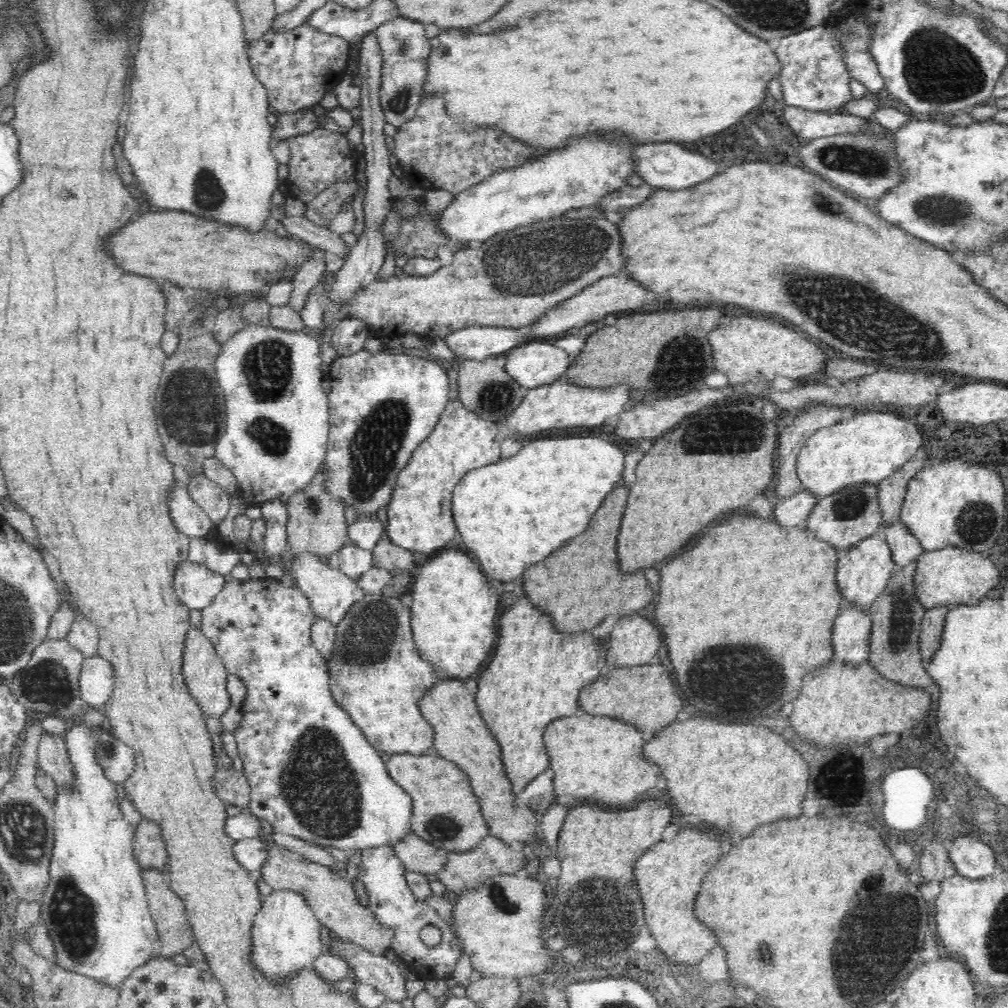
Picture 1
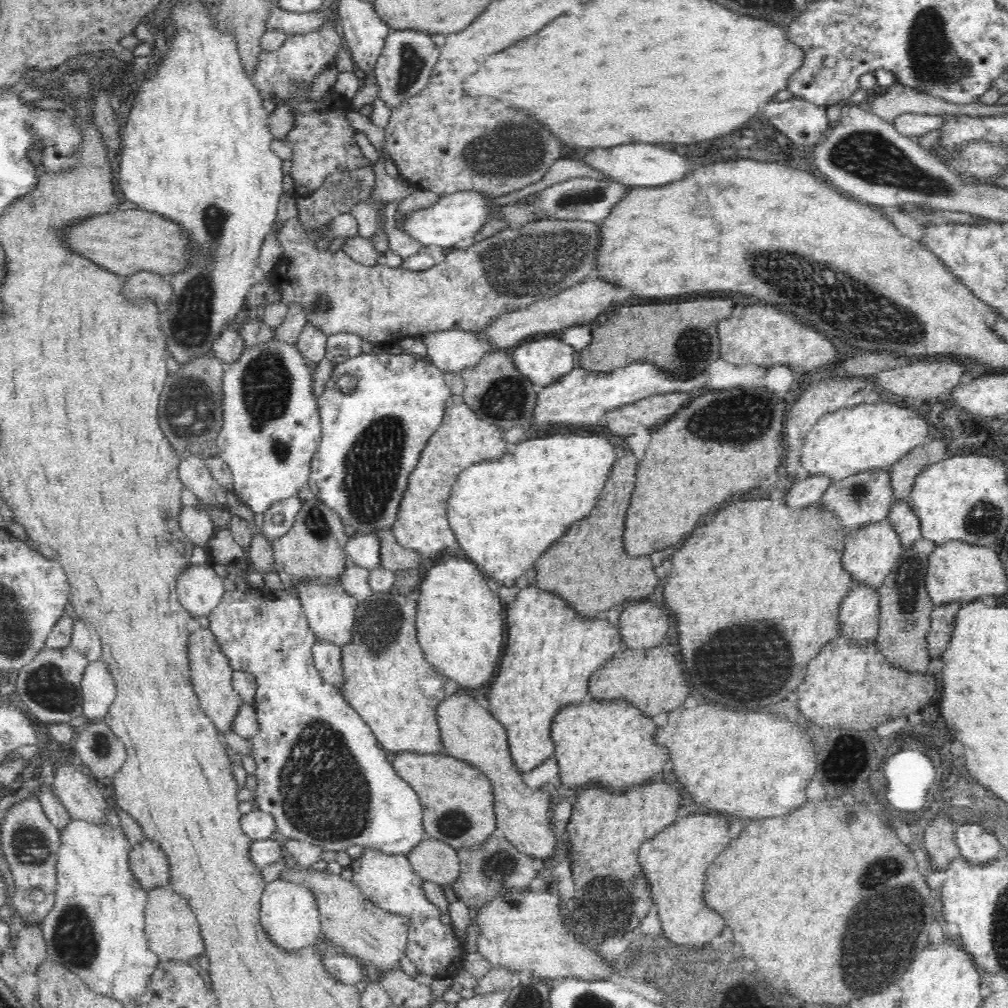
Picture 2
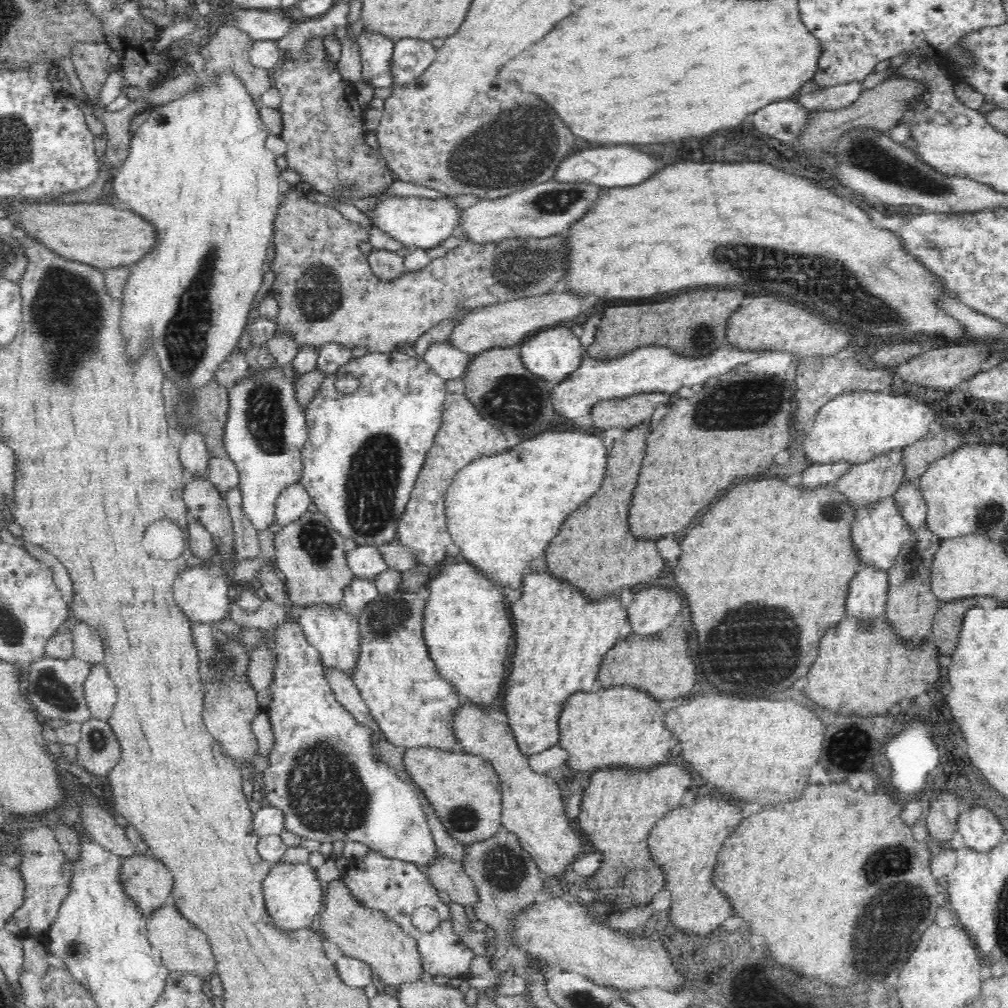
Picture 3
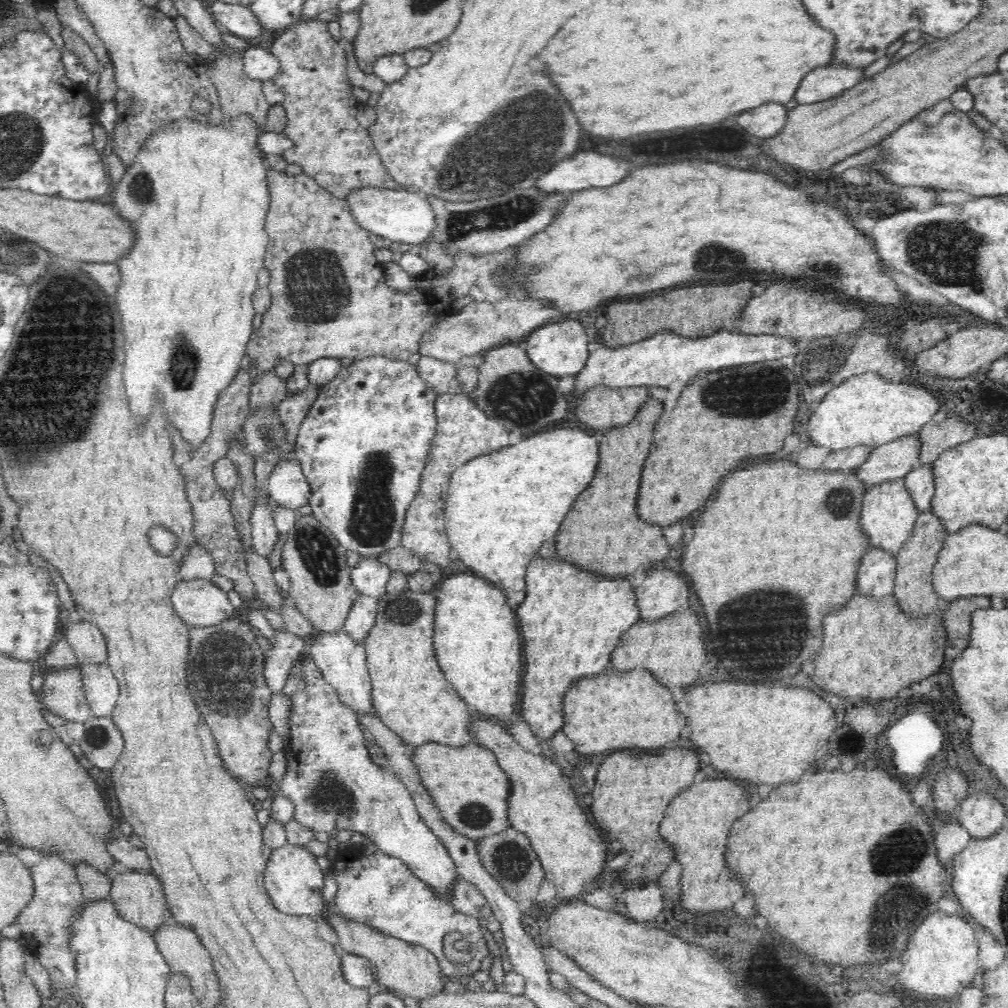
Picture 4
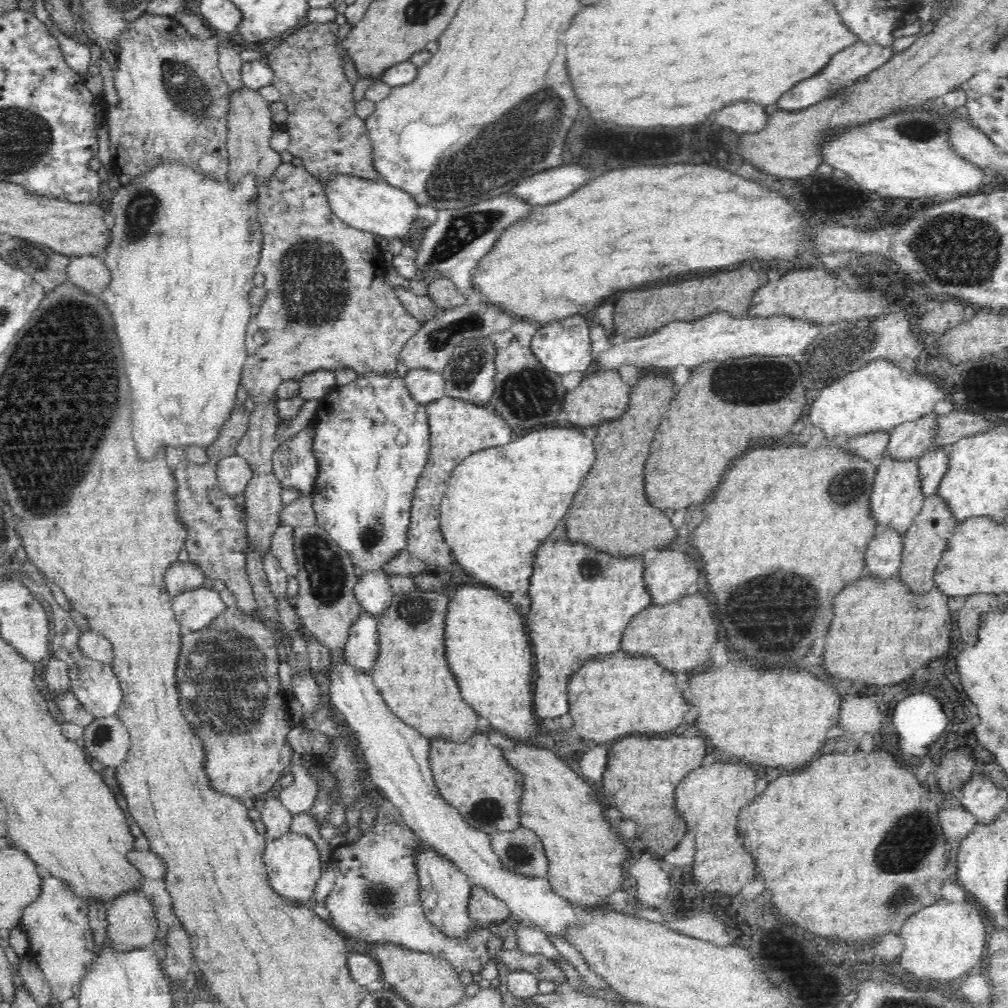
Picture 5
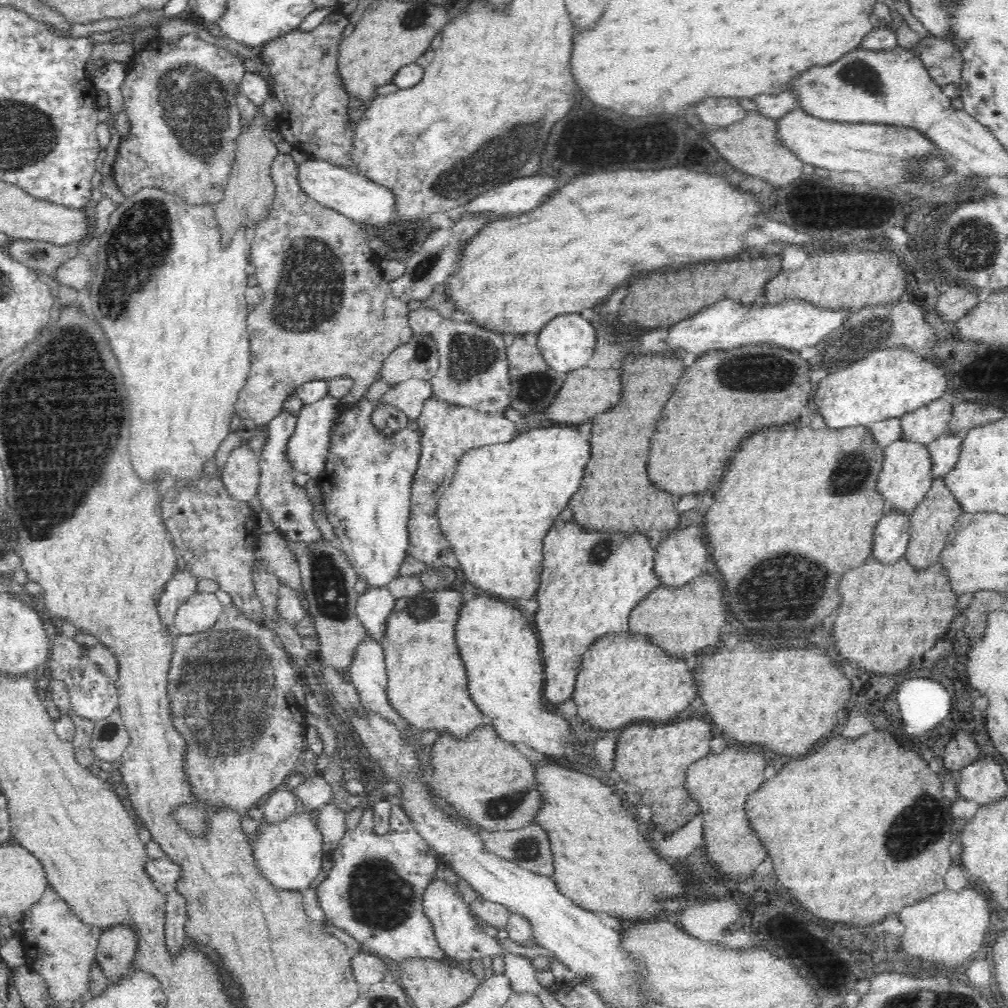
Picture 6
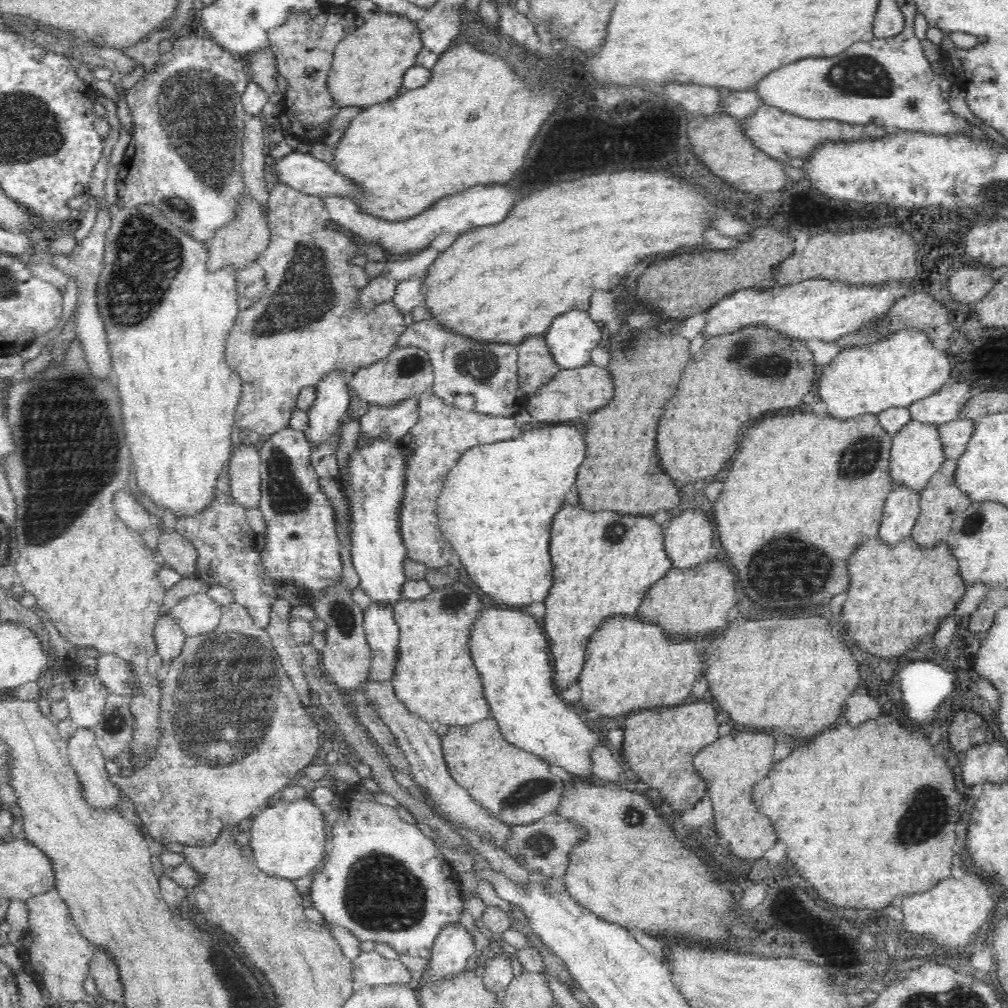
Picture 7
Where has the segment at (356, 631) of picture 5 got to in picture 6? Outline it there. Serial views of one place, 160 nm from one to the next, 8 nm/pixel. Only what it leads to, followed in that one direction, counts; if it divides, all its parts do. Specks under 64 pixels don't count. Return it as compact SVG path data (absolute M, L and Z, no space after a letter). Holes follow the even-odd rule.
M366 634L366 640L358 646L356 656L354 656L354 662L350 664L347 672L347 679L357 689L361 702L372 713L380 716L380 719L386 720L386 723L390 723L392 727L396 727L403 734L404 739L406 739L406 747L410 747L413 743L416 743L417 736L414 735L414 732L416 732L417 727L407 722L402 717L402 714L390 703L387 684L389 677L386 670L385 654L383 653L382 645L369 638L369 634Z

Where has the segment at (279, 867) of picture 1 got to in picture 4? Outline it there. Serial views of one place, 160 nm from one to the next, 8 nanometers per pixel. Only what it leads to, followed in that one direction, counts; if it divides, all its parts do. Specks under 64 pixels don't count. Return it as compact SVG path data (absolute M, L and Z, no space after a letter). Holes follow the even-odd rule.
M333 903L328 904L324 913L324 918L328 924L337 932L338 942L342 948L348 953L372 960L376 966L376 982L387 986L390 992L404 997L412 996L418 1001L445 992L446 984L444 984L444 981L446 976L442 973L441 966L434 953L421 946L408 944L391 936L379 934L378 931L374 931L373 928L365 926L365 924L356 924L344 920L339 914L335 914Z

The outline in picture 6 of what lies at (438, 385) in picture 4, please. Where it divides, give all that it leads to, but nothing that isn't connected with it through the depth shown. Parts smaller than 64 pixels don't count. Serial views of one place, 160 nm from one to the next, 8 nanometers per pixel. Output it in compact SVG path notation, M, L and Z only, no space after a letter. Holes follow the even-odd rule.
M417 378L396 384L379 399L379 404L390 404L406 414L409 422L416 423L423 406L428 398L433 396L432 387L428 380Z

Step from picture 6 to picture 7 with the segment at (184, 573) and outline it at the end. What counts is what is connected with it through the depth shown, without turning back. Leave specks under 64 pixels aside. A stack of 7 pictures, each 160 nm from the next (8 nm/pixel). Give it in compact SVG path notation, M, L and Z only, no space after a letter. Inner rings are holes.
M170 612L166 616L159 616L155 624L155 645L158 656L162 663L161 669L158 671L158 681L163 684L168 676L172 660L178 658L182 654L184 642L187 639L181 630L171 618Z

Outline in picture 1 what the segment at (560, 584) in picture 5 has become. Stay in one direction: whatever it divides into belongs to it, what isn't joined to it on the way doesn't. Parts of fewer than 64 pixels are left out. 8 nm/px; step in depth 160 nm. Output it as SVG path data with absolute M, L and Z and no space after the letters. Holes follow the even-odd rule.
M520 596L514 606L500 618L500 640L496 654L485 670L480 672L475 696L483 718L496 735L503 751L502 760L512 781L514 793L522 791L531 780L550 767L550 756L545 744L545 728L550 721L580 712L582 688L596 681L606 666L607 646L592 634L562 634L552 616L532 604L528 596Z

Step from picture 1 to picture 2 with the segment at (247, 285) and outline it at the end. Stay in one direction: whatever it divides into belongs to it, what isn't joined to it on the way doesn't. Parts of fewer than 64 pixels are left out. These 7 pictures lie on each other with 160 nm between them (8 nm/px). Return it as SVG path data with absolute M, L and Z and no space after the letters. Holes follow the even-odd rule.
M130 206L117 208L106 214L92 214L84 220L80 219L80 222L62 228L62 240L72 252L124 278L144 270L159 275L176 274L184 270L186 268L184 264L192 258L192 256L188 258L182 256L189 254L189 250L187 250L188 241L184 239L180 227L152 212Z

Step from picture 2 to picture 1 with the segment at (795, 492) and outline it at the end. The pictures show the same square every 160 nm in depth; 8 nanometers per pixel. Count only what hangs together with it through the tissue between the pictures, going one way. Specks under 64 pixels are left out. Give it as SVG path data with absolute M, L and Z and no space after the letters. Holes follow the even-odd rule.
M805 489L788 498L780 498L774 509L774 518L784 525L805 523L818 499L816 493Z

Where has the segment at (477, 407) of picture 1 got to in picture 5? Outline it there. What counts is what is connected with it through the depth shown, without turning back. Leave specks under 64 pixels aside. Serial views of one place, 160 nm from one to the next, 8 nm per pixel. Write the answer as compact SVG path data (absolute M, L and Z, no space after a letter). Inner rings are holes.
M516 338L508 347L498 349L495 361L498 369L494 380L496 392L489 403L494 407L494 412L507 422L512 422L509 424L512 428L532 428L554 422L562 410L563 398L567 393L566 386L562 384L562 375L548 370L534 355L531 347L522 345Z

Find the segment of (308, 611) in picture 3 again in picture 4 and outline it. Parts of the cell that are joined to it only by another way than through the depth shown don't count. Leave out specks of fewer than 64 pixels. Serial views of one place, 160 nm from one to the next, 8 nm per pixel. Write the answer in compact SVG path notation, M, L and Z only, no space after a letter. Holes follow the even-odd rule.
M340 630L336 634L316 631L309 644L307 653L310 654L314 664L319 668L326 684L330 685L336 692L340 703L344 707L349 707L350 711L353 711L357 717L378 716L379 713L372 697L373 685L367 667L367 654L364 645L356 644L347 636L345 630Z

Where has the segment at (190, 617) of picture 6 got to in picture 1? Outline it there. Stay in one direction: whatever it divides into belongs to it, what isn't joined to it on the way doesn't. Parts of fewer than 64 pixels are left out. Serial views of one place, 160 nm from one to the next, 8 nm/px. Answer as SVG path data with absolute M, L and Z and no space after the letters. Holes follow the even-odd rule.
M186 560L178 564L173 587L182 603L201 611L214 602L224 584L223 574Z

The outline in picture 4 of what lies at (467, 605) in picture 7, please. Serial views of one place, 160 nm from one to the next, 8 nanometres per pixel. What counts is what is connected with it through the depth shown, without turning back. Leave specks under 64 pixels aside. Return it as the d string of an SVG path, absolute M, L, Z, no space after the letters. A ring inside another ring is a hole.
M408 588L402 594L386 593L377 601L376 624L364 649L380 721L412 747L430 742L454 747L471 744L474 738L470 724L476 716L446 679L436 658L436 592L421 593Z

